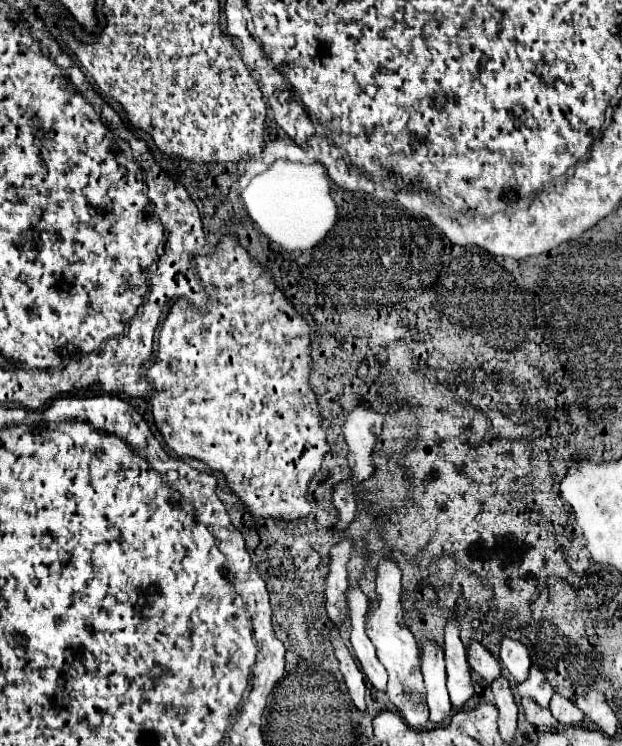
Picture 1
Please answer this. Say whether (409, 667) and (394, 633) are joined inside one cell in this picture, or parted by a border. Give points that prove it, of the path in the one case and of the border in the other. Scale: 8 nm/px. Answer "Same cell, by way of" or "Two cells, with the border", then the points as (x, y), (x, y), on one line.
Same cell, by way of (405, 663)

